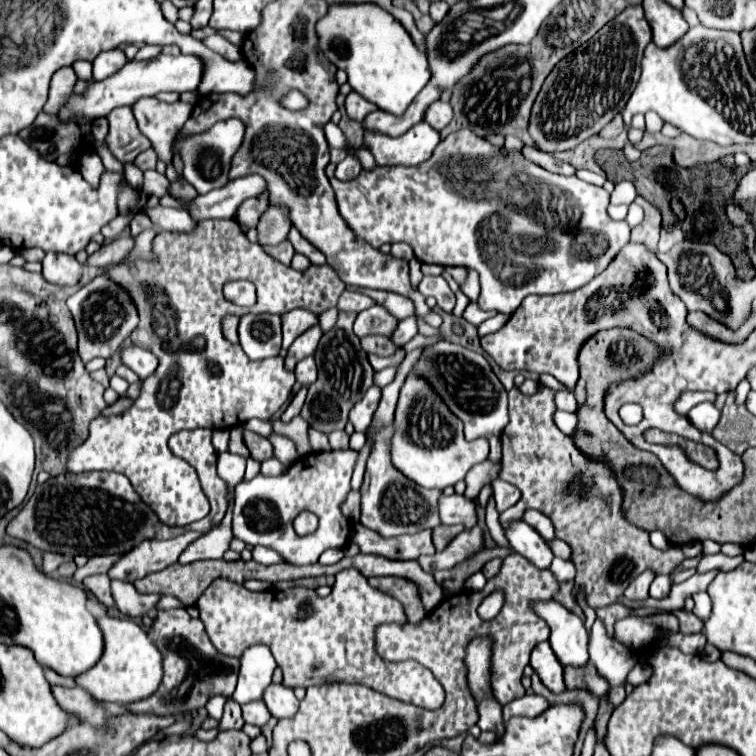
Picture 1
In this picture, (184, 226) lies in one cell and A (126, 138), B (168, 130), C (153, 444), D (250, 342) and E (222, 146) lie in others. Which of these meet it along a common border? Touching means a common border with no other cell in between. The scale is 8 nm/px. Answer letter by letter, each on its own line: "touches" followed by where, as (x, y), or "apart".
A: apart
B: apart
C: touches (179, 232)
D: apart
E: apart

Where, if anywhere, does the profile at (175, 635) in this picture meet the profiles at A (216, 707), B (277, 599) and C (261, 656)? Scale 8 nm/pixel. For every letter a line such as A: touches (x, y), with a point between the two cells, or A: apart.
A: touches (213, 696)
B: touches (212, 642)
C: touches (237, 677)

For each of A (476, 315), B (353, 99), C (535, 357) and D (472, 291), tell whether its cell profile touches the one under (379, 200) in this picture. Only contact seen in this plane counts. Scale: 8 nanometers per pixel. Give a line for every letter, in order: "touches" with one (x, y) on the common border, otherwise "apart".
A: touches (484, 308)
B: apart
C: touches (572, 290)
D: touches (479, 281)

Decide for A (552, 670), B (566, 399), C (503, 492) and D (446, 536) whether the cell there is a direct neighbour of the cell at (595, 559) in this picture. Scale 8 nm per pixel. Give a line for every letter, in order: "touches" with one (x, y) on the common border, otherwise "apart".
A: apart
B: touches (554, 401)
C: touches (513, 486)
D: apart

